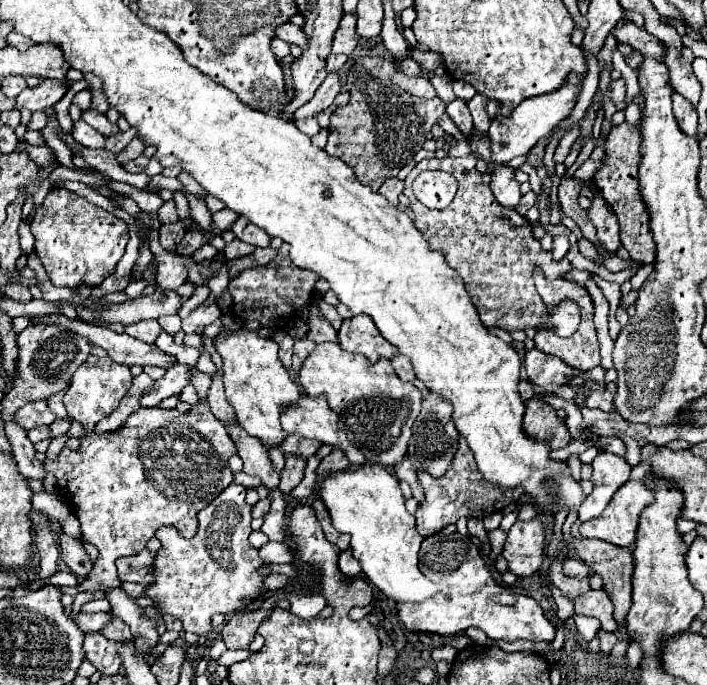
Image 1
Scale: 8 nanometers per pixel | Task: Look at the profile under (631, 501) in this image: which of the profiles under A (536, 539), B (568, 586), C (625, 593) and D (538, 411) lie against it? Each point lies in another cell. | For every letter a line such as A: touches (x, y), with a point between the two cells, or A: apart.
A: apart
B: apart
C: touches (607, 542)
D: apart

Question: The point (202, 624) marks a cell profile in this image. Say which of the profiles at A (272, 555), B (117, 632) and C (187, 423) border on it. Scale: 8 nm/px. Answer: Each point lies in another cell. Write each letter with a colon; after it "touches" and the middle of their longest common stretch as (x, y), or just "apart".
A: touches (259, 557)
B: apart
C: touches (195, 518)

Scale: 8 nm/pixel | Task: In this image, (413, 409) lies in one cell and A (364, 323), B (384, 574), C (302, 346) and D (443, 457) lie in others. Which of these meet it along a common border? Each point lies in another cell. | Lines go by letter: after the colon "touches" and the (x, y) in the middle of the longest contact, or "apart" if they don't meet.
A: touches (361, 354)
B: touches (380, 465)
C: touches (305, 360)
D: touches (412, 426)

